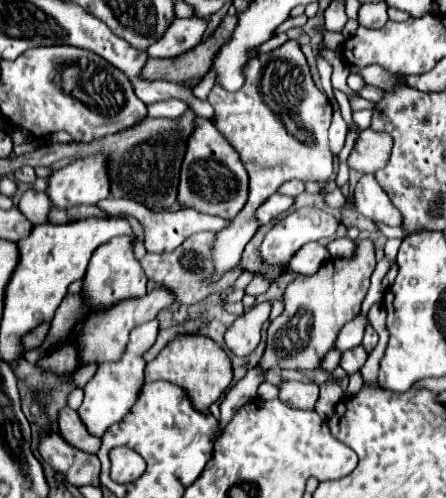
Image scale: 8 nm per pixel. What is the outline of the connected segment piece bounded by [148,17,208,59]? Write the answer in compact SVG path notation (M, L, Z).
M190 17L190 19L174 19L168 27L166 35L156 41L150 49L150 57L176 57L176 53L186 53L192 45L198 45L208 27L208 19Z

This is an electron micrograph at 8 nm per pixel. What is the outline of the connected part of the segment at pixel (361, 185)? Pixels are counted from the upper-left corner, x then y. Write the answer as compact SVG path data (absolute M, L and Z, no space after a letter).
M364 175L358 181L356 191L354 191L354 201L356 201L356 209L362 215L366 215L378 223L390 225L390 227L402 227L400 211L392 205L390 197L376 183L374 175Z

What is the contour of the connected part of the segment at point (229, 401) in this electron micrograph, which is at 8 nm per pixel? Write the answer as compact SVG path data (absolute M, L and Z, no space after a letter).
M254 367L254 369L250 369L234 387L228 389L228 393L224 395L224 399L222 399L222 403L220 403L220 411L222 411L220 423L222 423L222 425L226 425L226 423L232 419L232 415L234 415L242 405L246 405L248 401L252 401L252 399L256 397L256 389L258 389L258 385L264 381L262 373L264 373L264 371L262 371L260 367Z

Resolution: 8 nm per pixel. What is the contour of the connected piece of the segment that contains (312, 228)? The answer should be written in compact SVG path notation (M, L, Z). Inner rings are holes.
M304 207L304 209L296 209L292 211L290 215L286 215L284 219L276 221L274 227L266 233L264 241L262 241L262 247L260 247L260 253L264 257L264 261L272 263L272 265L282 265L284 269L288 267L288 261L290 257L306 243L310 241L318 241L318 239L328 239L332 237L336 231L338 231L340 223L334 219L334 215L322 211L322 209L316 209L316 207Z

